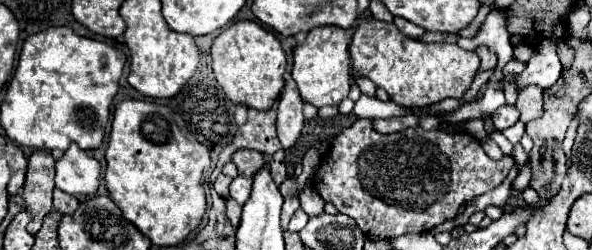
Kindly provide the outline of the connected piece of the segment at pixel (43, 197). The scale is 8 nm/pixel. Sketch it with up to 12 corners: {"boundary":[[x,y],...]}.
{"boundary":[[36,150],[28,160],[22,198],[36,234],[52,210],[54,158]]}

